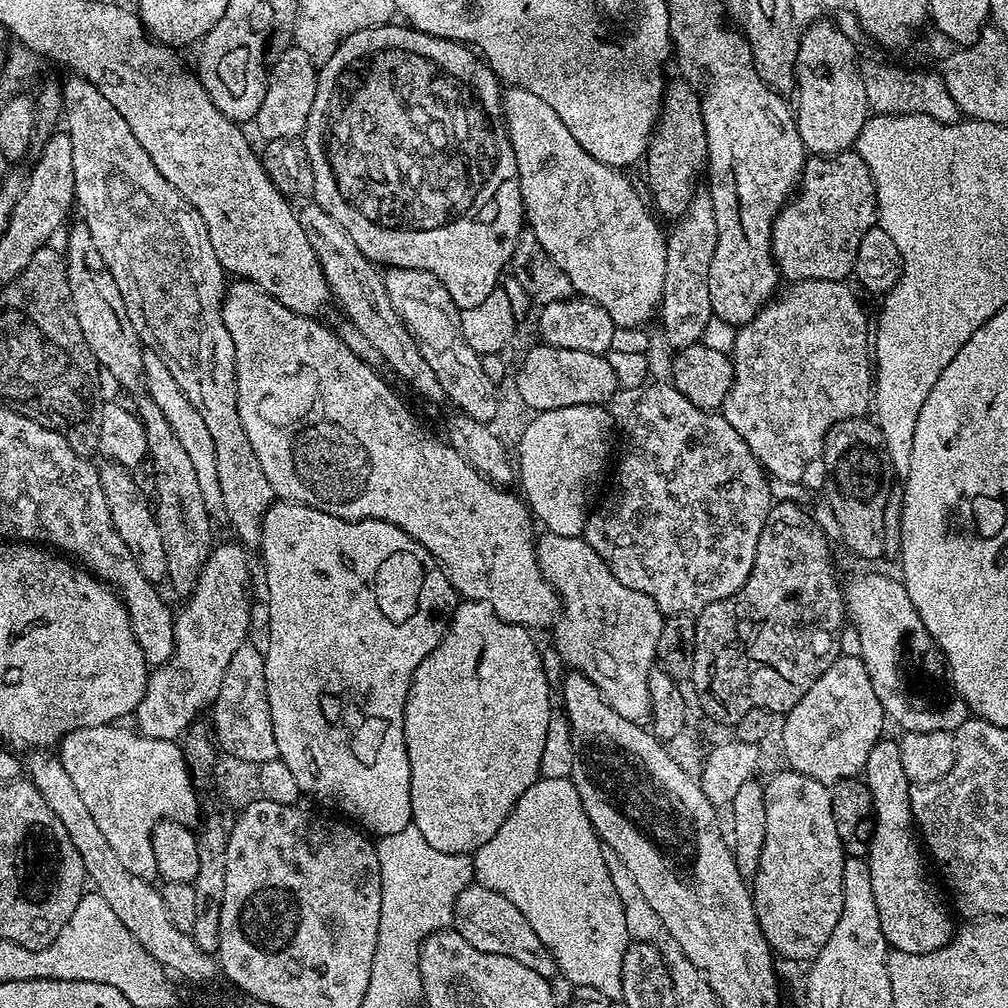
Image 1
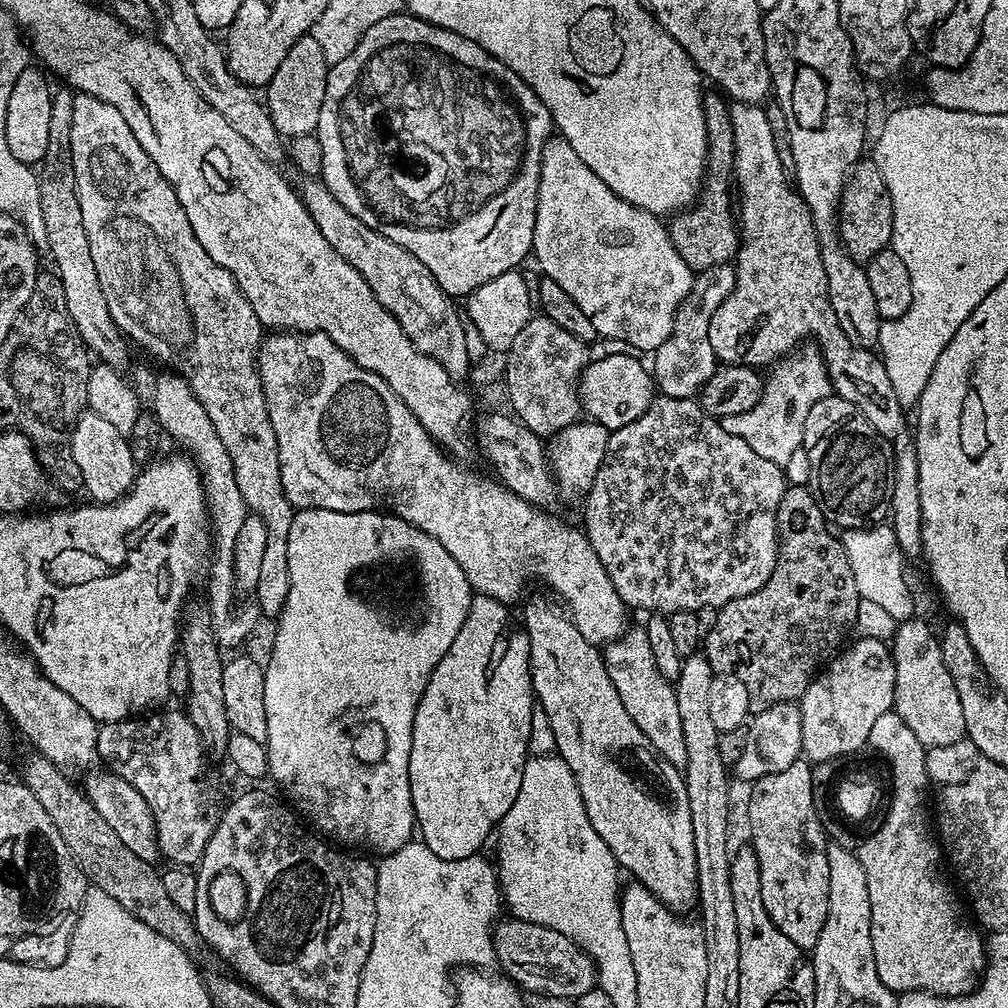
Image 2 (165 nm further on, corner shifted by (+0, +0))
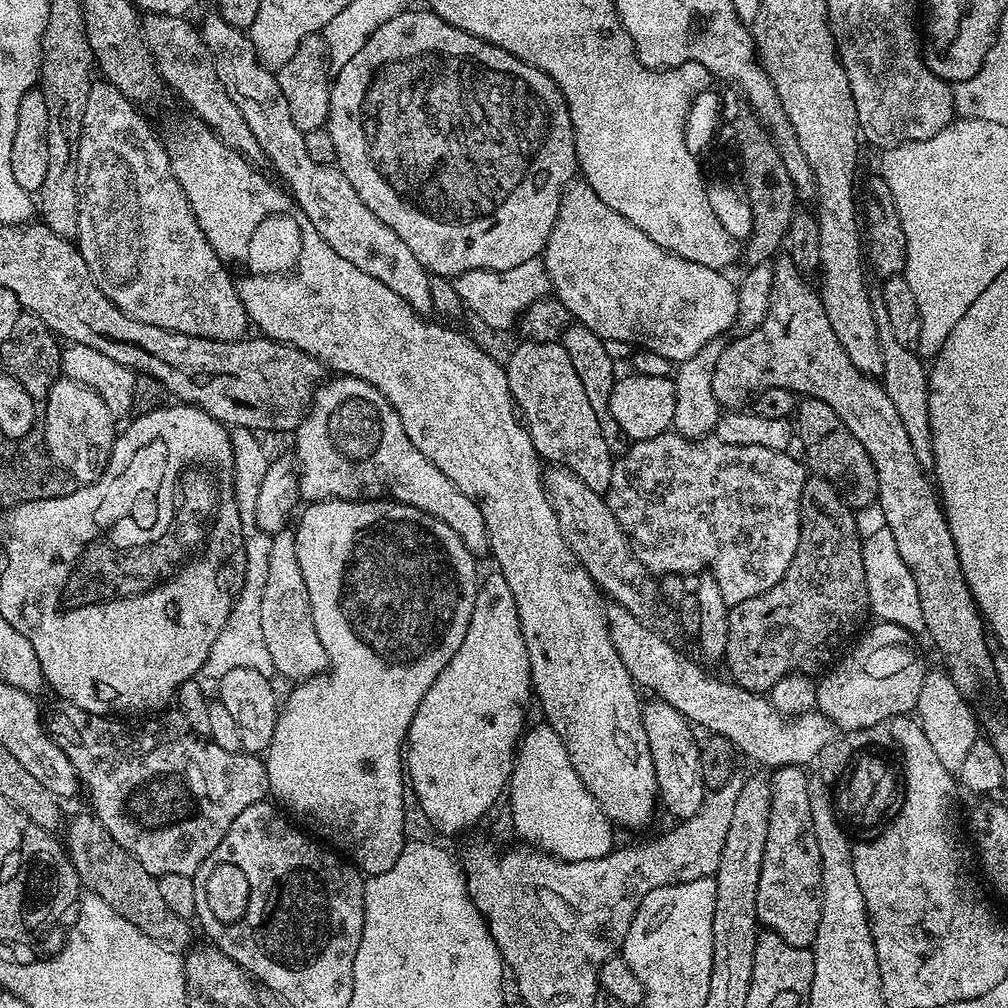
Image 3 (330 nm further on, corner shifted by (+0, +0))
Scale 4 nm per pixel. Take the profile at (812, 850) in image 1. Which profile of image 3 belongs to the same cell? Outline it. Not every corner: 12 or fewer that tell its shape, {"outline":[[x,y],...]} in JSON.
{"outline":[[771,773],[758,918],[811,949],[822,862],[810,776]]}

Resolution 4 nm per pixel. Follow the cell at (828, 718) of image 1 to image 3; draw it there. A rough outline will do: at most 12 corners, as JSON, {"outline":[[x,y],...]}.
{"outline":[[876,622],[819,677],[816,708],[860,732],[915,713],[917,637]]}

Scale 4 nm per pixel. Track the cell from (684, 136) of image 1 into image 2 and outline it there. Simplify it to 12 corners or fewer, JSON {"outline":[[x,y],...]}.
{"outline":[[703,93],[708,162],[667,225],[693,273],[735,261],[734,126]]}

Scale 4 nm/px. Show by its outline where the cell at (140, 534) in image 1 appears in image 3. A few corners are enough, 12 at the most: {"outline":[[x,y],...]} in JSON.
{"outline":[[67,378],[42,404],[48,453],[81,485],[104,475],[117,421]]}

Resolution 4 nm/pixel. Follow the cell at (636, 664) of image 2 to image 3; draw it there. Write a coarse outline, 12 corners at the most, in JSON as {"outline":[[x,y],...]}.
{"outline":[[665,700],[640,717],[659,803],[688,820],[702,806],[700,744]]}

